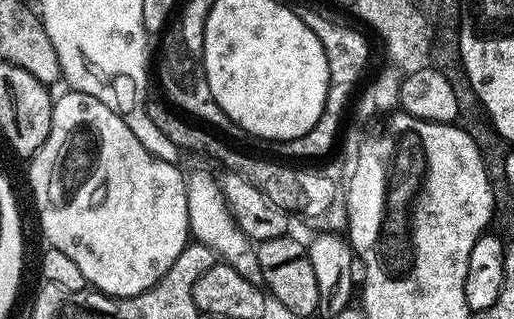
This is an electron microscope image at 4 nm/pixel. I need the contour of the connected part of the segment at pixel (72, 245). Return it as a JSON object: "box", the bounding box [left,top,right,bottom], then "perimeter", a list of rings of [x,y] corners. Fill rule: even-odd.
{"box":[28,90,191,298],"perimeter":[[[66,90],[62,97],[58,96],[53,101],[52,124],[47,141],[28,160],[28,165],[30,165],[30,188],[34,191],[34,204],[38,207],[38,220],[42,223],[42,232],[46,235],[45,243],[68,254],[68,258],[72,258],[72,262],[80,266],[80,274],[84,274],[86,283],[91,289],[119,298],[147,292],[156,282],[160,282],[160,278],[164,278],[164,274],[168,274],[172,262],[176,262],[176,258],[180,258],[180,254],[186,249],[186,245],[191,243],[186,176],[181,172],[181,167],[172,162],[164,162],[151,154],[140,142],[140,138],[136,138],[136,134],[128,130],[126,123],[111,108],[104,106],[104,102],[100,102],[100,98],[92,98],[88,94],[73,90]]]}

